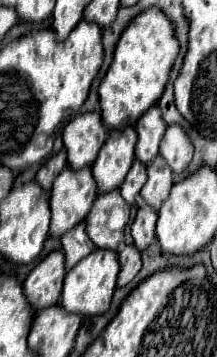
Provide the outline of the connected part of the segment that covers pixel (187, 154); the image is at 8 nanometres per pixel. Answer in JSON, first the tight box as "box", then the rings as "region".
{"box":[159,126,193,172],"region":[[[167,126],[167,132],[161,140],[159,154],[173,168],[173,172],[183,172],[193,158],[193,144],[181,126]]]}

